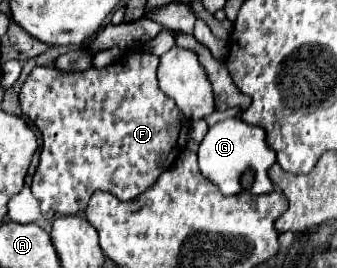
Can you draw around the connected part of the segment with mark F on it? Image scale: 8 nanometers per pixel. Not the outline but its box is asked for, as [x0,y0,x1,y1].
[19,49,189,215]

